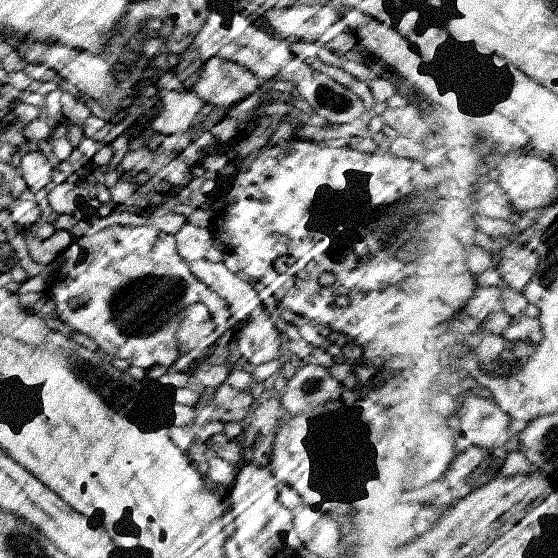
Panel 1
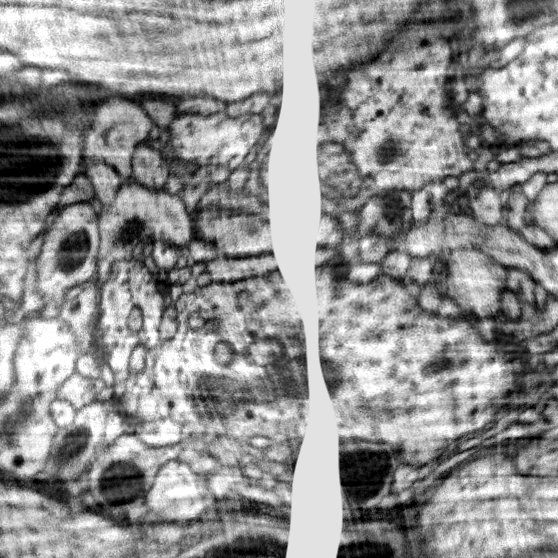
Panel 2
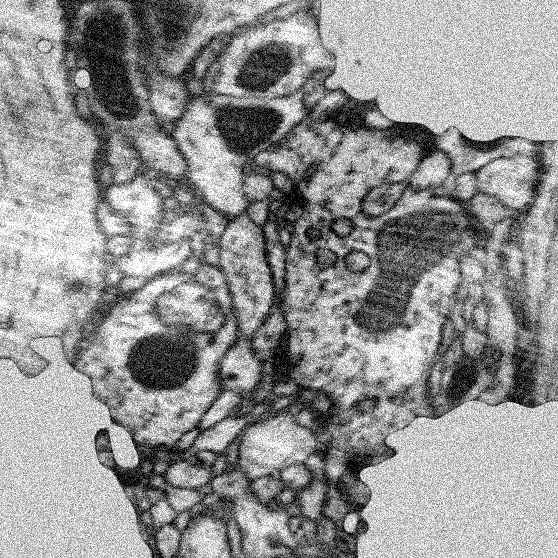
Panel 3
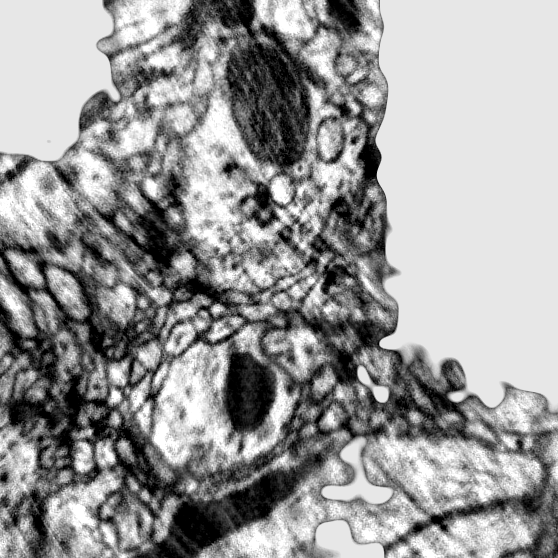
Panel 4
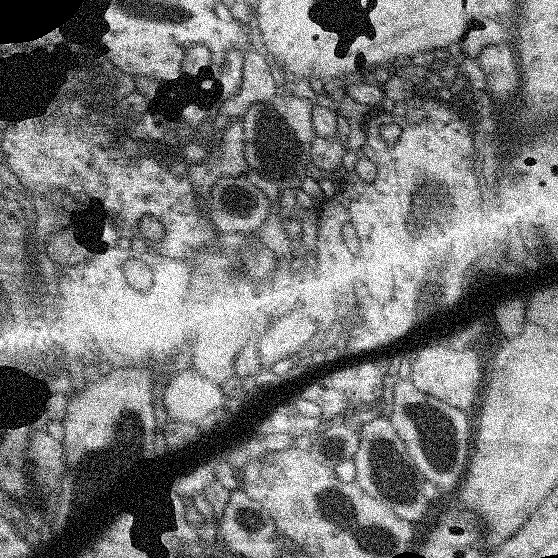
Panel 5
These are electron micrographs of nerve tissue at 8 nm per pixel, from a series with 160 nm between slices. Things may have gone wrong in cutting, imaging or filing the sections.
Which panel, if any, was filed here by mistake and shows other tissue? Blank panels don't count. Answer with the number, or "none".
none

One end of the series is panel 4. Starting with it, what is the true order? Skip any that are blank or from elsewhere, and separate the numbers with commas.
4, 1, 3, 2, 5

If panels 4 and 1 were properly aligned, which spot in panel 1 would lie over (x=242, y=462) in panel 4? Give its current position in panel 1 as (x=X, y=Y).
(x=98, y=329)

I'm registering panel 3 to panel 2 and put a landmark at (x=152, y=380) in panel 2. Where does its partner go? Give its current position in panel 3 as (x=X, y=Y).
(x=378, y=182)

